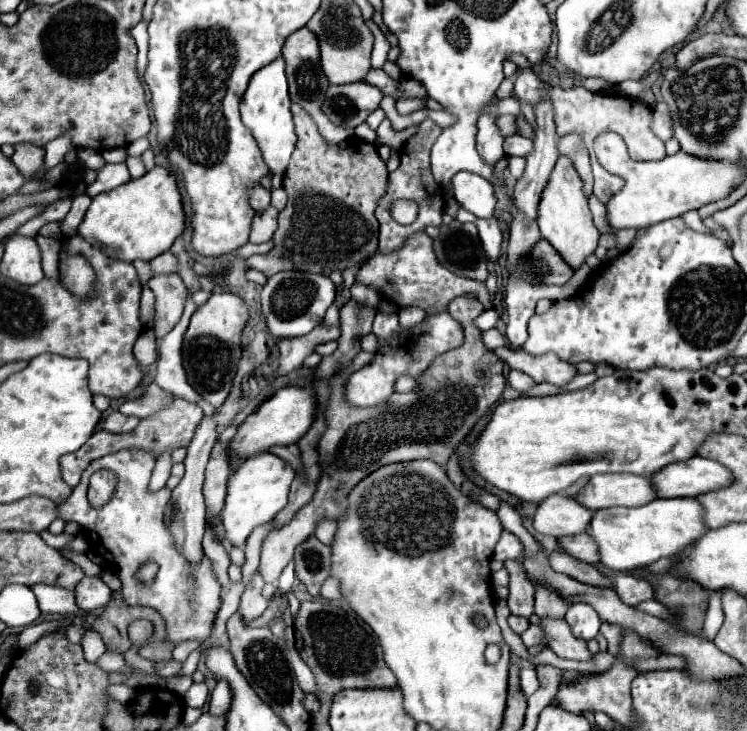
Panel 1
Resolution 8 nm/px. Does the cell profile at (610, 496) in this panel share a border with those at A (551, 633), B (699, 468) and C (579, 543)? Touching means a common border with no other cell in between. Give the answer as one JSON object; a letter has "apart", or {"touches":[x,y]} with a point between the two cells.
{"A":"apart","B":{"touches":[654,486]},"C":"apart"}

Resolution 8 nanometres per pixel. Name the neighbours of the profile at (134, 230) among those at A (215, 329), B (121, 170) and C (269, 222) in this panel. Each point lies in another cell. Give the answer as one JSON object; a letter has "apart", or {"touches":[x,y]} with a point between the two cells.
{"A":"apart","B":{"touches":[112,188]},"C":"apart"}

